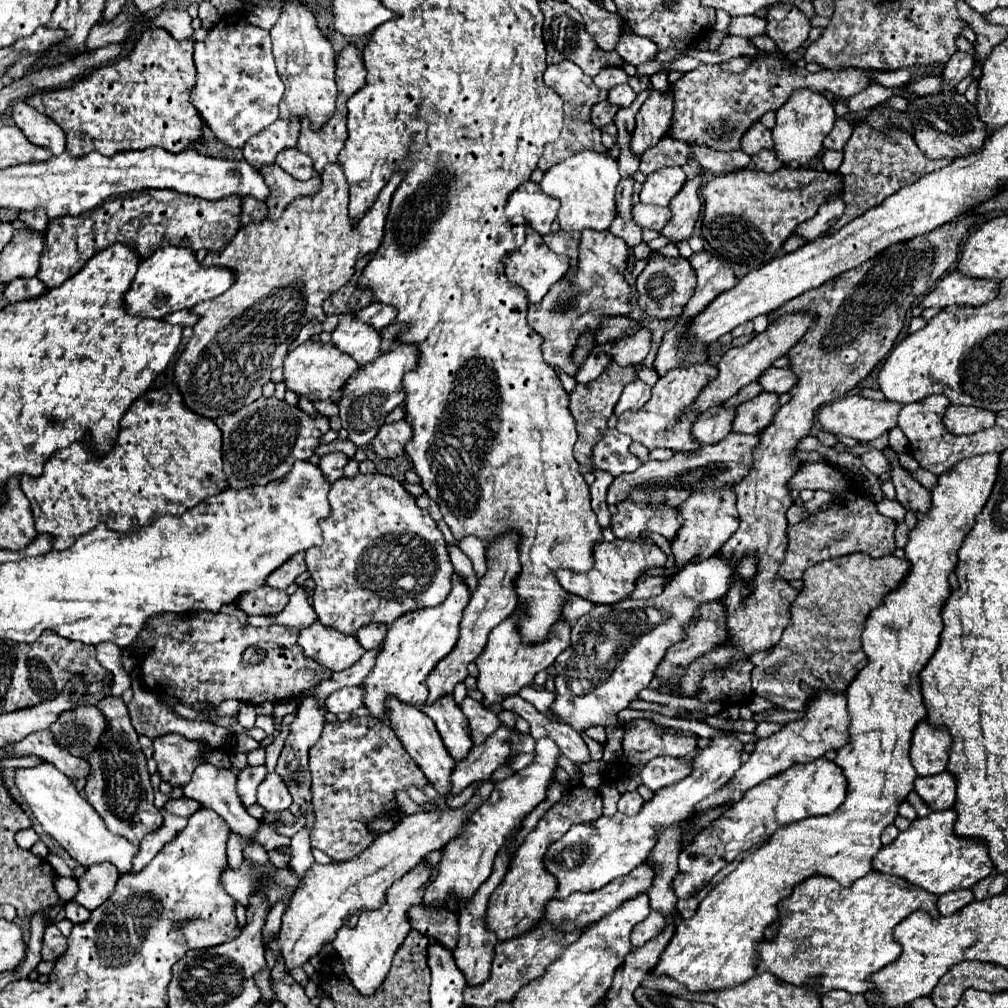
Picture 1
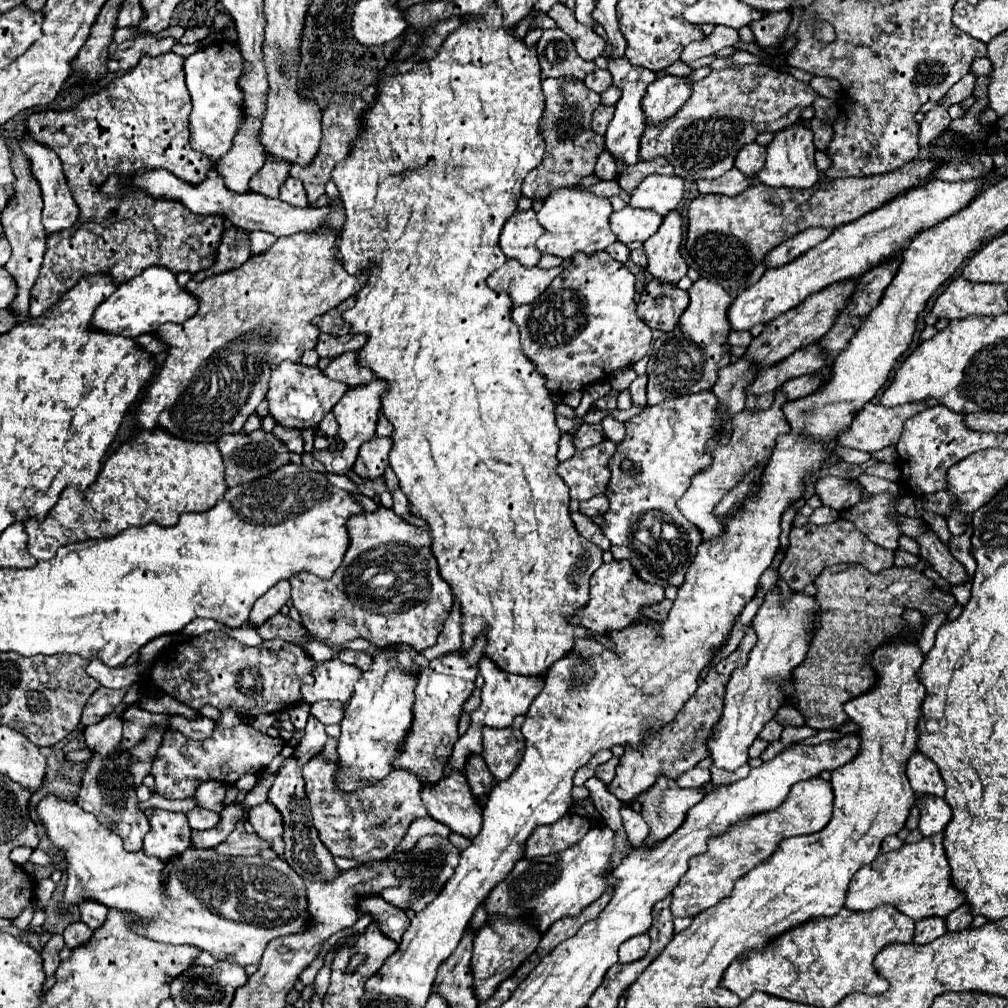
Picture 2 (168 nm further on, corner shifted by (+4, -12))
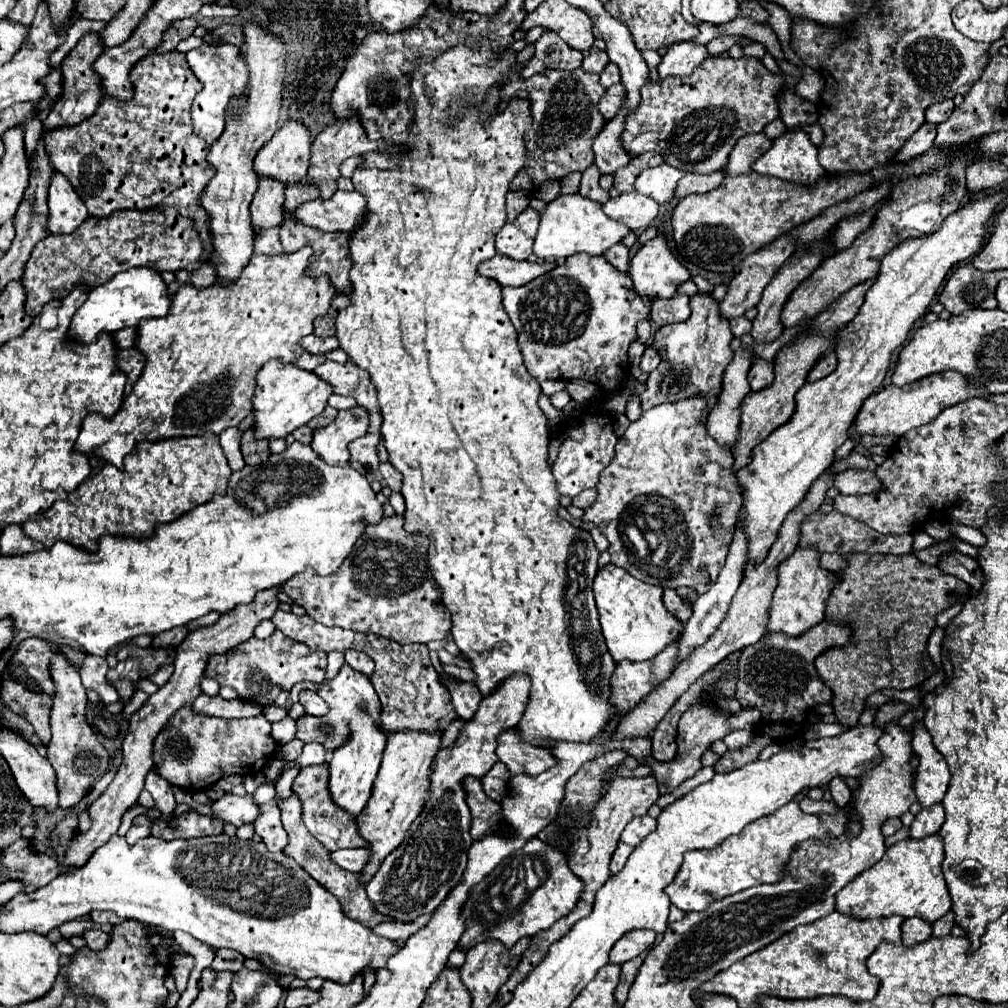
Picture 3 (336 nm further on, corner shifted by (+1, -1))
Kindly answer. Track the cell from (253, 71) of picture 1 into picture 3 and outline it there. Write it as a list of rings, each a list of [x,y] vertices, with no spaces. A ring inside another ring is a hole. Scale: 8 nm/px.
[[[202,44],[200,48],[190,50],[186,54],[186,60],[196,78],[202,82],[202,90],[196,94],[192,104],[192,128],[198,138],[206,140],[208,144],[214,144],[224,132],[224,110],[228,106],[228,98],[244,90],[246,70],[242,60],[238,58],[238,48],[234,44],[220,44],[220,46]]]

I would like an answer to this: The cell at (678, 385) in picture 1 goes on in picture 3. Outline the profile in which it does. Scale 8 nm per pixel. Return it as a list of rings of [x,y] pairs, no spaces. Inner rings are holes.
[[[694,394],[642,412],[642,416],[632,422],[618,440],[612,462],[606,466],[604,474],[600,474],[600,482],[596,486],[598,498],[584,510],[586,514],[582,516],[584,522],[596,524],[608,538],[612,564],[622,566],[642,582],[674,590],[678,586],[690,586],[698,594],[704,594],[724,568],[728,556],[728,548],[724,544],[728,544],[728,532],[736,526],[734,522],[742,508],[742,496],[736,486],[738,482],[732,474],[732,452],[706,432],[706,406],[706,398],[702,394]],[[712,514],[718,514],[724,530],[712,530]],[[702,566],[706,566],[704,572],[700,570]]]

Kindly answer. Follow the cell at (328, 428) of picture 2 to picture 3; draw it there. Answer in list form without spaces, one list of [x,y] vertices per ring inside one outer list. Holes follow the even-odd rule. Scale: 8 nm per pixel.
[[[332,394],[330,400],[328,400],[330,406],[334,406],[336,410],[346,410],[346,408],[352,408],[356,406],[356,400],[354,398],[346,398],[346,396],[338,396],[338,394]]]

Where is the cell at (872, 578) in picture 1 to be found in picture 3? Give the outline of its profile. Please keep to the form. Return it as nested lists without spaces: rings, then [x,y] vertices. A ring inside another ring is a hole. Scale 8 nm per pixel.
[[[856,552],[844,556],[844,560],[846,568],[836,578],[832,594],[826,600],[826,620],[846,626],[852,636],[848,644],[820,654],[816,658],[816,672],[832,690],[830,704],[838,722],[856,726],[864,712],[864,700],[870,694],[886,688],[906,690],[918,686],[936,670],[930,660],[922,658],[928,636],[936,626],[936,614],[964,600],[970,594],[970,586],[936,566],[922,564],[912,554],[868,556]]]

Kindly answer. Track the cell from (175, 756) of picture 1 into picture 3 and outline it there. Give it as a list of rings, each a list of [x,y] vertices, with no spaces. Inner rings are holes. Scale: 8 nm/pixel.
[[[184,706],[154,740],[154,764],[158,774],[170,784],[186,790],[204,790],[222,776],[260,774],[274,750],[276,742],[270,734],[270,722],[262,714],[254,718],[224,720],[192,714],[192,708]]]

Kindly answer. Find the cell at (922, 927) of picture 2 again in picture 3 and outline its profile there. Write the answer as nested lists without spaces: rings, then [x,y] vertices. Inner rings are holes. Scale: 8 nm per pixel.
[[[906,918],[902,926],[902,942],[908,946],[924,942],[928,936],[932,936],[932,922],[922,918]]]

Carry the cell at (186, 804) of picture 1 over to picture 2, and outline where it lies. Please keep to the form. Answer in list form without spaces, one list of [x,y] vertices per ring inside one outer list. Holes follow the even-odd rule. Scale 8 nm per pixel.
[[[195,807],[193,811],[187,813],[187,819],[189,819],[191,829],[211,829],[211,827],[217,825],[217,821],[221,821],[221,815],[213,813],[209,809]]]

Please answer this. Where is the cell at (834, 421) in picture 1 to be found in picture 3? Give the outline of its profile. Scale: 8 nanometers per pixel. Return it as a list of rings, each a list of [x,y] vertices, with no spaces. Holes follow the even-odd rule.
[[[934,374],[932,378],[922,378],[920,382],[914,382],[908,388],[896,388],[896,386],[888,386],[876,394],[872,394],[860,408],[858,416],[856,416],[856,426],[854,430],[858,434],[872,434],[872,436],[902,436],[912,428],[918,428],[926,422],[930,422],[932,418],[936,418],[936,414],[940,414],[940,410],[954,406],[958,402],[964,402],[972,396],[988,396],[986,390],[976,390],[970,388],[966,378],[962,374]]]

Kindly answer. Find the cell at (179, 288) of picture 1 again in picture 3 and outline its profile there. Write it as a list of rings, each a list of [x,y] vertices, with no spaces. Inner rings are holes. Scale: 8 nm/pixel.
[[[146,266],[132,268],[90,290],[88,300],[72,318],[72,338],[76,338],[76,342],[94,342],[94,336],[100,332],[118,332],[126,326],[138,326],[138,322],[144,318],[166,316],[170,312],[170,306],[172,300],[168,284],[162,280],[160,272]]]

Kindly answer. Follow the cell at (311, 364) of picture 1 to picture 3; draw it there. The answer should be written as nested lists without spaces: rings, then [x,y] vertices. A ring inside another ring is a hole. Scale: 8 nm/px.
[[[274,358],[266,362],[256,376],[256,400],[252,400],[256,412],[256,438],[286,438],[296,428],[308,424],[312,418],[322,416],[328,398],[334,394],[334,388],[318,378],[314,372],[298,368],[296,364],[284,364]]]

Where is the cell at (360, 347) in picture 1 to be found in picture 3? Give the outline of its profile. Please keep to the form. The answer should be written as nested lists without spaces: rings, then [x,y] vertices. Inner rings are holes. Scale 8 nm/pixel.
[[[346,360],[344,364],[338,362],[324,362],[318,368],[314,368],[314,374],[324,378],[328,384],[334,386],[336,394],[352,396],[360,406],[364,406],[370,412],[370,428],[368,432],[380,432],[382,426],[382,412],[376,398],[376,388],[370,380],[368,370],[352,364]]]

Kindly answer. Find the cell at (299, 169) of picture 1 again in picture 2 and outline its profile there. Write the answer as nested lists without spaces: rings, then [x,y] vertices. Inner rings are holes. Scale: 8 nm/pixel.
[[[289,177],[283,185],[281,185],[281,195],[279,195],[281,201],[293,205],[293,207],[307,207],[307,193],[301,185],[301,181]]]

